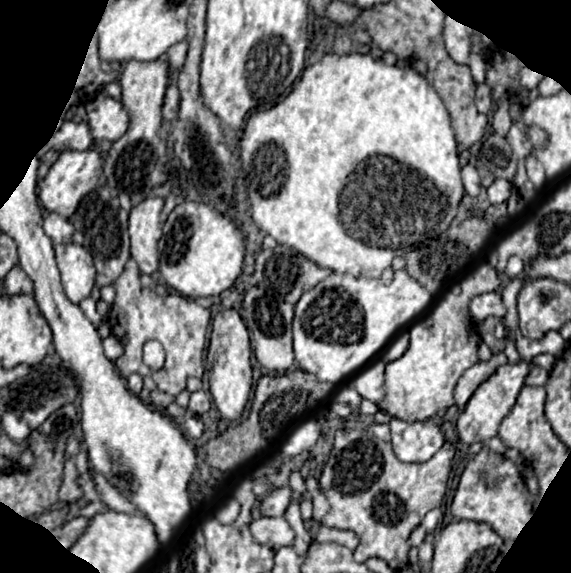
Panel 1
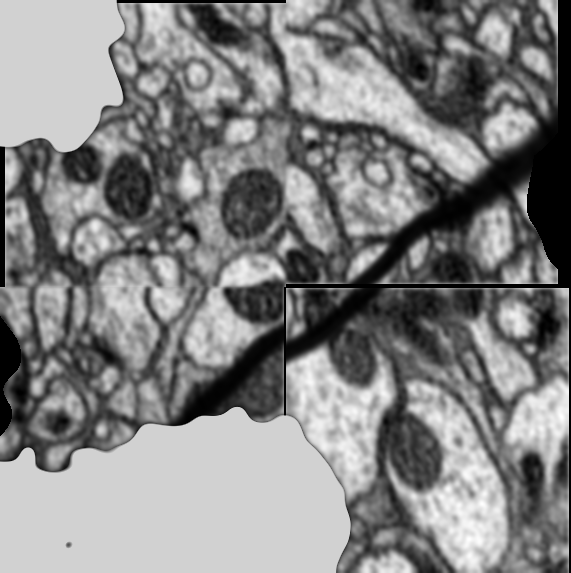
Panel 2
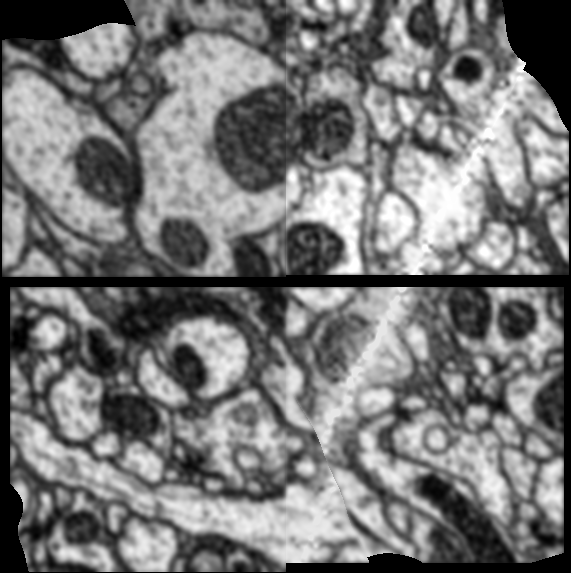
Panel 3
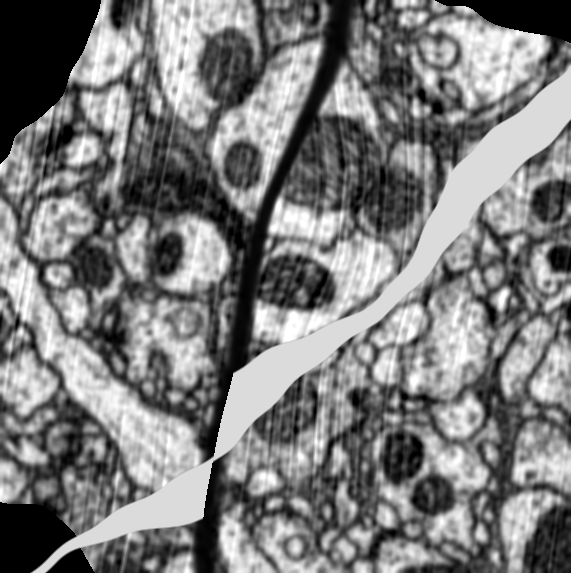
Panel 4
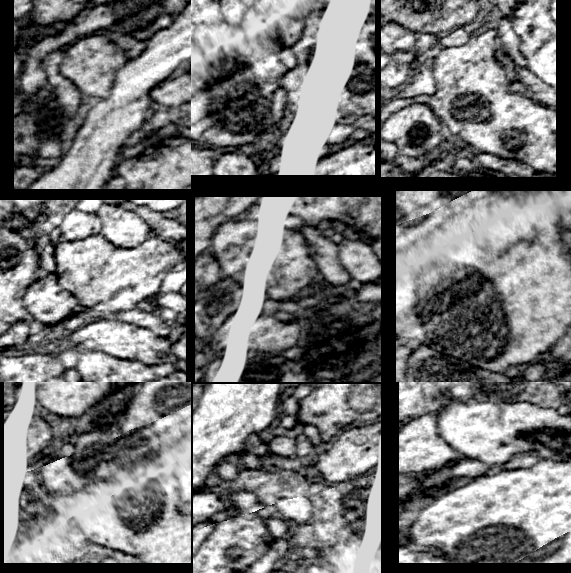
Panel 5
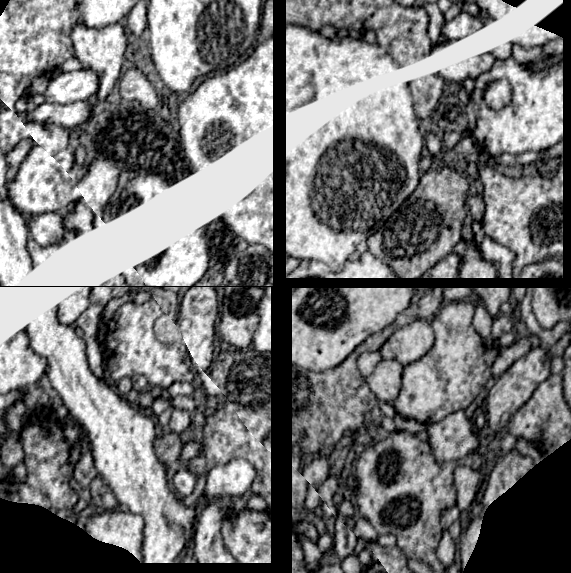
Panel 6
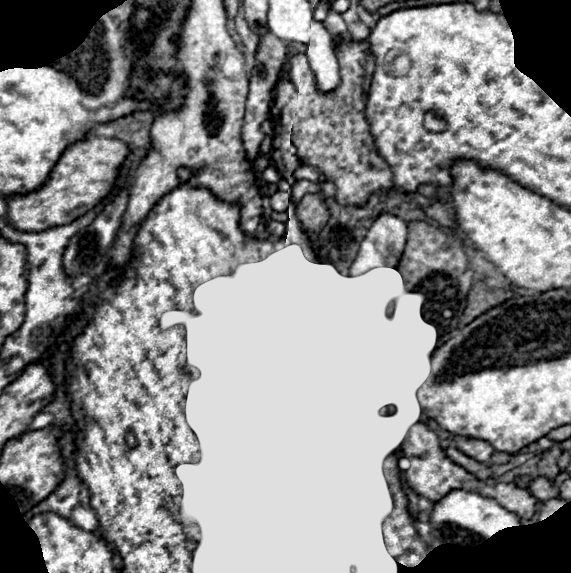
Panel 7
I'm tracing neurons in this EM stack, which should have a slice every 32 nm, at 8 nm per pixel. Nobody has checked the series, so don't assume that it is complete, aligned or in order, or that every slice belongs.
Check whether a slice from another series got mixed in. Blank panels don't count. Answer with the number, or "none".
7

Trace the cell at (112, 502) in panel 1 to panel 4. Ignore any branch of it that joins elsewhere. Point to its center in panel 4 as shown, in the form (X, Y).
(177, 535)

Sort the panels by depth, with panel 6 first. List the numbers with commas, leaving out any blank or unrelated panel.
6, 5, 4, 3, 2, 1

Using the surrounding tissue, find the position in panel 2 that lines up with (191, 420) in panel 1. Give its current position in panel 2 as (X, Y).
(314, 138)

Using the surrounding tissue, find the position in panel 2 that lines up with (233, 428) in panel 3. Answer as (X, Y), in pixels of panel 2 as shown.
(383, 205)

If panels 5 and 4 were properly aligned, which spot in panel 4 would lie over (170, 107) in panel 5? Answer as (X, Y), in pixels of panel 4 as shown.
(88, 318)

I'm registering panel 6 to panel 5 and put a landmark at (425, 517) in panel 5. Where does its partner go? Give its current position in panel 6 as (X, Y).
(167, 74)

